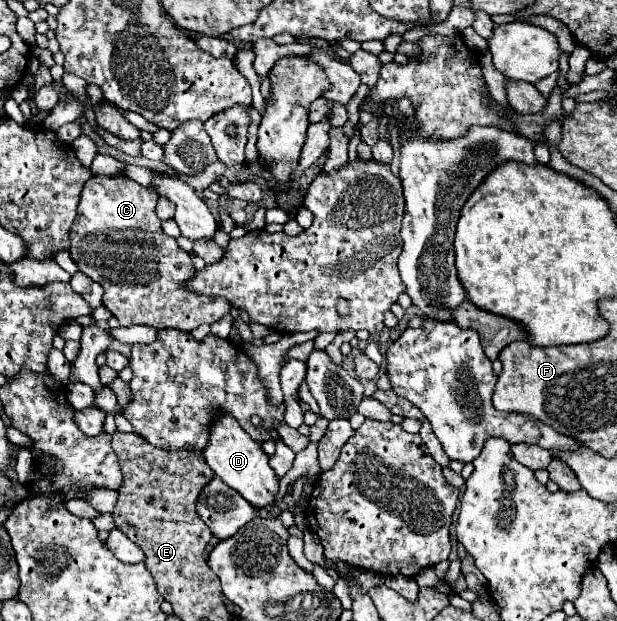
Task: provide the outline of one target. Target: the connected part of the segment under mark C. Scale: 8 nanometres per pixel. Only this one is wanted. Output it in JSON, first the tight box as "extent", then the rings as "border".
{"extent":[70,176,230,332],"border":[[[92,176],[80,194],[78,214],[70,230],[70,256],[76,260],[82,274],[92,278],[104,288],[102,304],[118,318],[120,326],[144,324],[156,330],[176,328],[192,332],[200,324],[214,324],[230,312],[230,302],[222,296],[190,294],[184,284],[194,276],[196,268],[192,258],[178,248],[176,240],[166,236],[160,228],[160,220],[154,212],[158,194],[152,188],[144,188],[126,176]]]}

